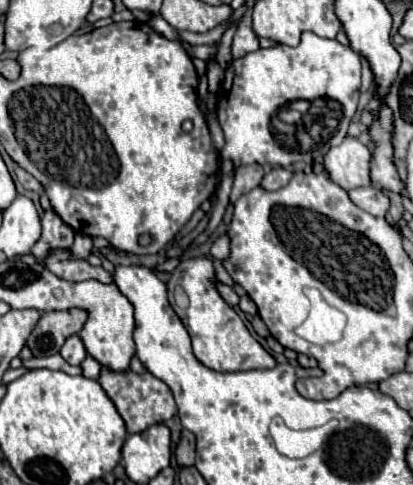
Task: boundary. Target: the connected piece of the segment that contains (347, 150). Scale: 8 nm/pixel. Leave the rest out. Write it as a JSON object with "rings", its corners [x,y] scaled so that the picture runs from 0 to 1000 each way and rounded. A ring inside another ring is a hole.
{"rings":[[[835,282],[826,299],[801,303],[787,320],[787,344],[801,369],[840,394],[903,381],[898,311],[860,282]]]}

